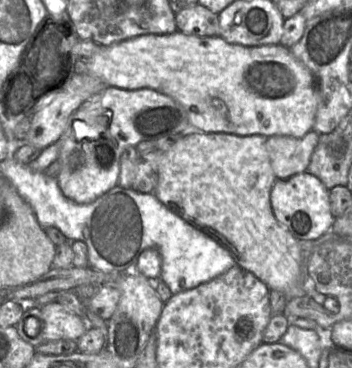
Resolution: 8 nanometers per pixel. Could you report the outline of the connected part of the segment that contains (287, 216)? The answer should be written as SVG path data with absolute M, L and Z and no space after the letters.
M307 171L287 179L276 179L270 192L273 214L278 222L299 241L316 240L329 232L335 221L329 201L329 190Z

